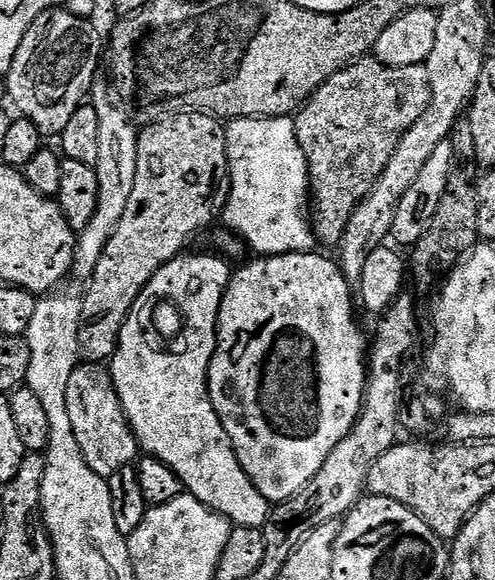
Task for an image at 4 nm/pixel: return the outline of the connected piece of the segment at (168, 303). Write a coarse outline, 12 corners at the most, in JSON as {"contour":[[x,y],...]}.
{"contour":[[225,259],[140,290],[108,361],[139,449],[231,525],[266,500],[210,397]]}

